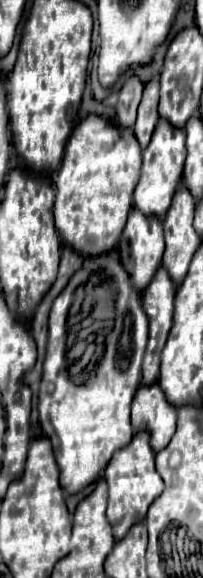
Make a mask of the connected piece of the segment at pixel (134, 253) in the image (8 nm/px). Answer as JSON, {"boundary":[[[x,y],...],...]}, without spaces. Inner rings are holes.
{"boundary":[[[137,207],[129,213],[127,225],[123,229],[121,241],[119,241],[119,259],[125,267],[125,271],[131,275],[131,283],[133,287],[143,293],[147,289],[147,285],[151,283],[151,279],[155,277],[159,265],[161,265],[161,257],[163,257],[163,225],[157,217],[145,217]]]}

